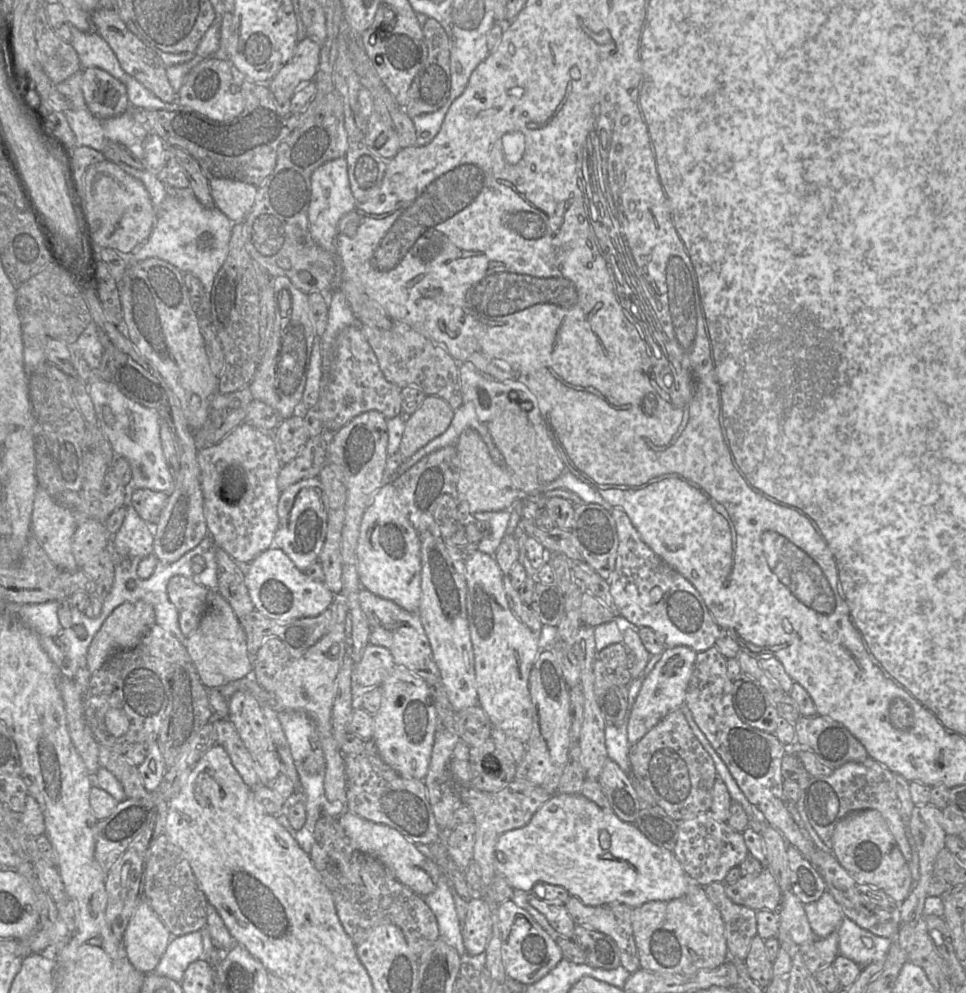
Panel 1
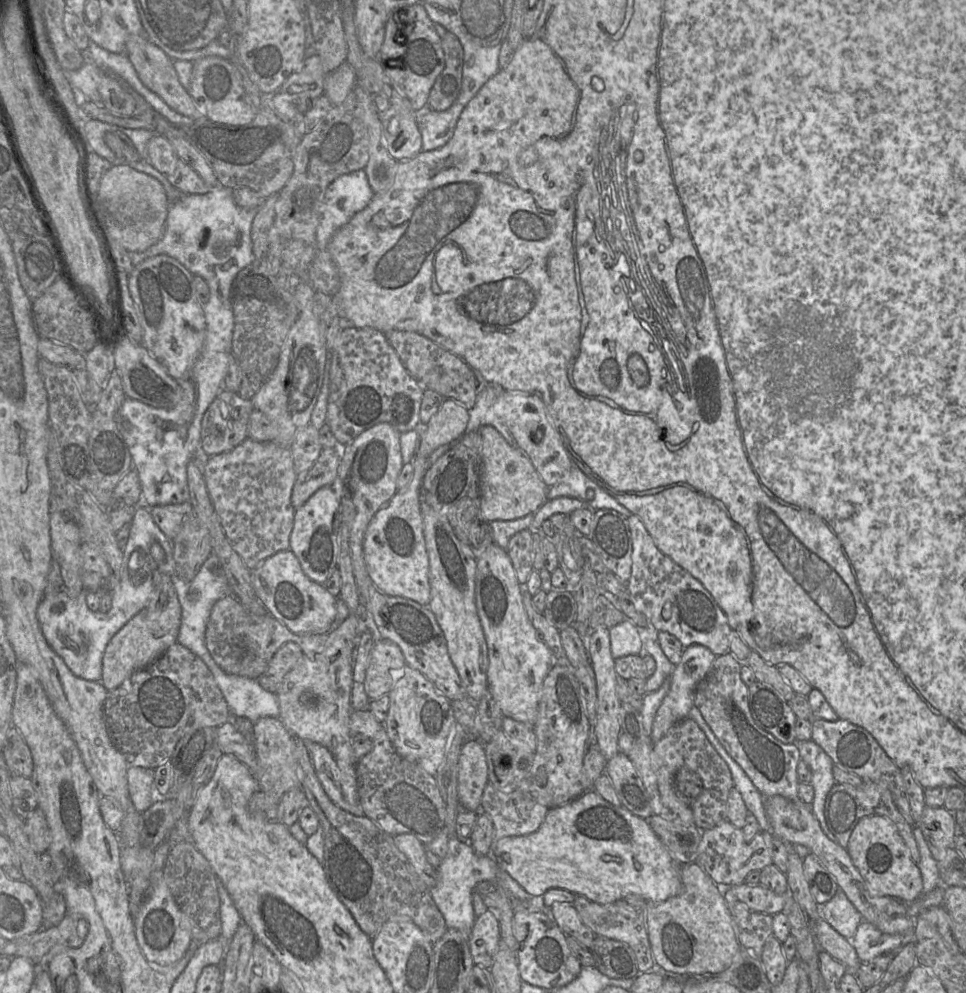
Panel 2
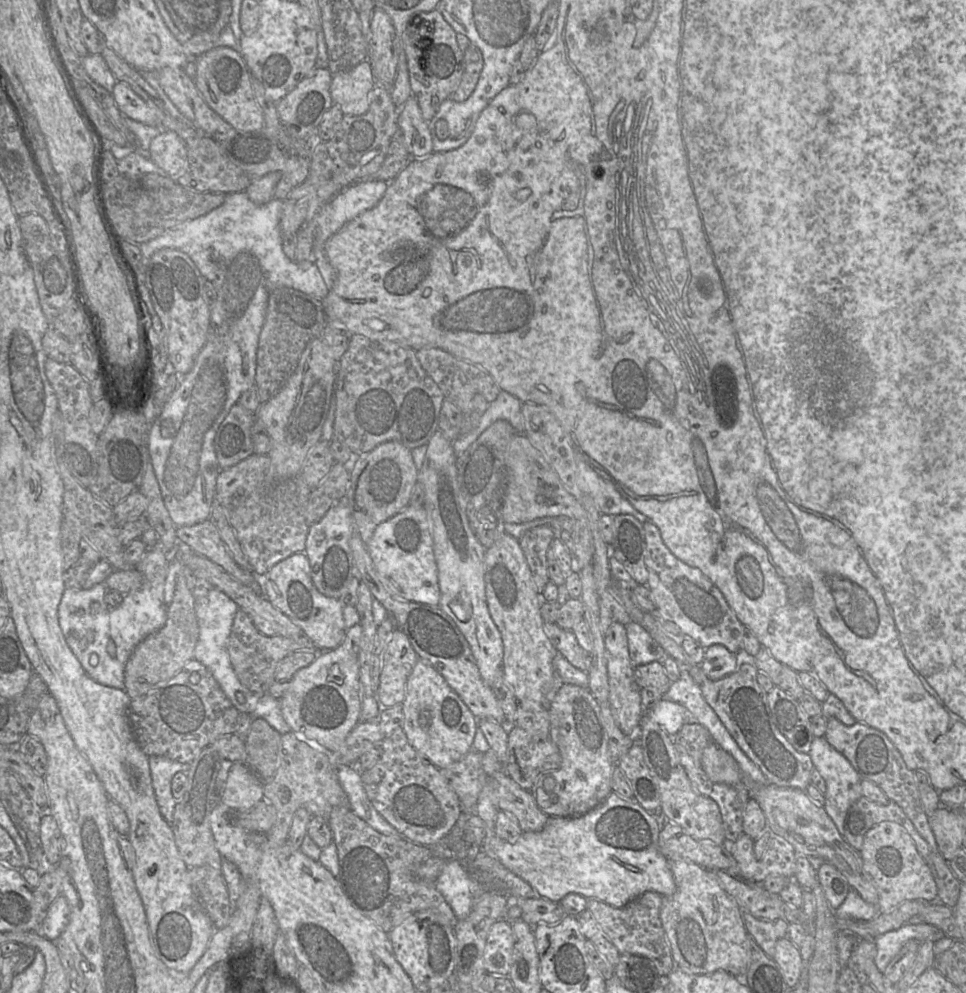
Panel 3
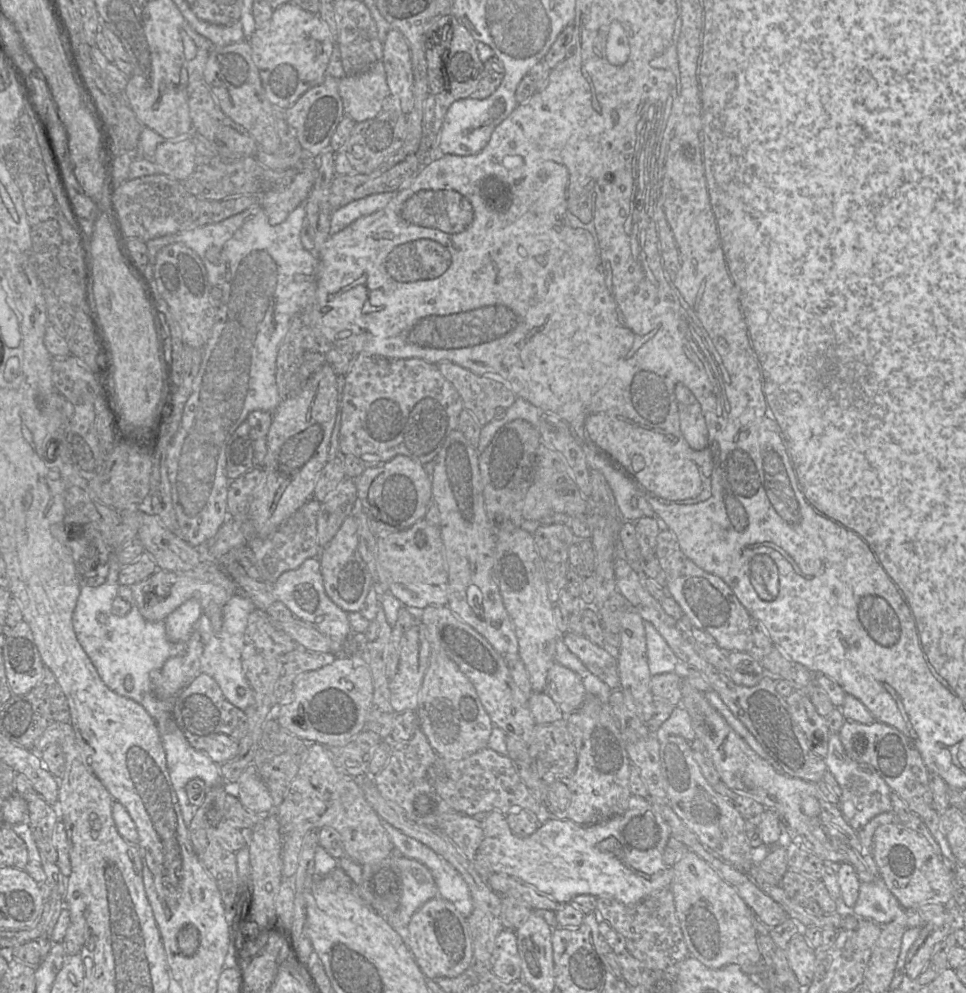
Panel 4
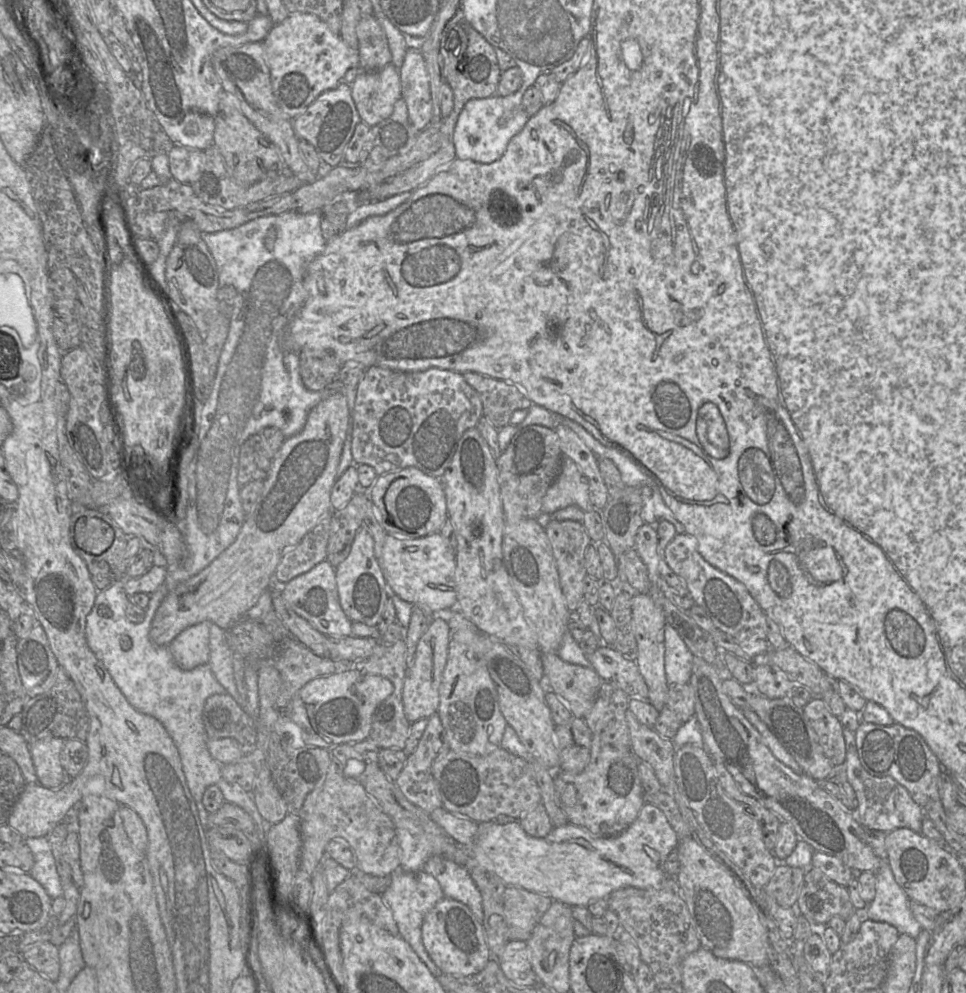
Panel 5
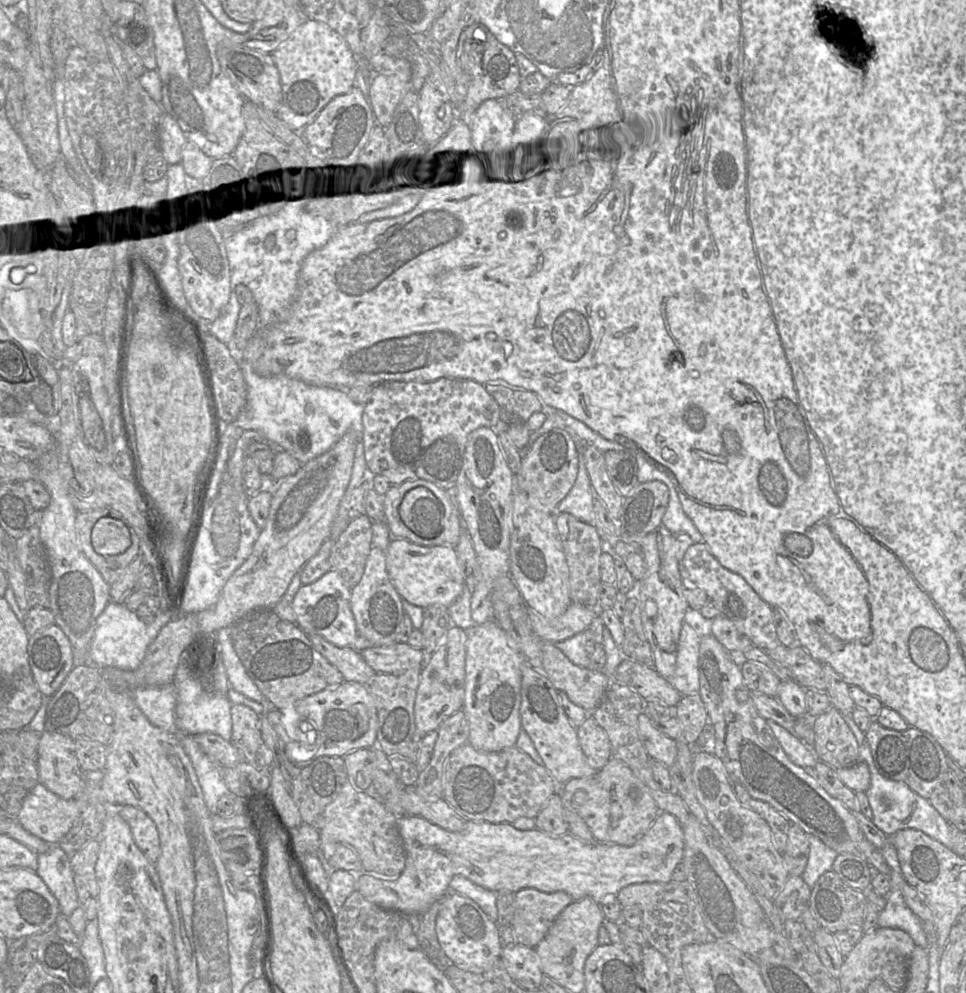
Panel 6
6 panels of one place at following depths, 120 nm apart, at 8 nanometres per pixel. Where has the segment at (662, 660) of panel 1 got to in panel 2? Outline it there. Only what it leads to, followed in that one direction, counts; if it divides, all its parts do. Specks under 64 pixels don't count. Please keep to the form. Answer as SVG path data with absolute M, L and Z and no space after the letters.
M691 645L684 649L679 664L675 665L669 676L669 690L665 695L651 728L651 737L654 742L659 741L669 729L681 720L689 717L689 711L694 705L694 695L697 685L705 678L709 672L716 655L707 647L702 645Z

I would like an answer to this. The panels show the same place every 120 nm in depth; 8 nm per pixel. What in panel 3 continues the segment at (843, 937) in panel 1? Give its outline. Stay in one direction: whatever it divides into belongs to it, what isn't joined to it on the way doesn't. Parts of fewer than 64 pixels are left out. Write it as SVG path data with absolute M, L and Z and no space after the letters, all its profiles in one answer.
M904 924L898 929L888 931L874 938L877 946L877 953L874 958L875 965L880 972L884 972L890 961L910 940L936 941L942 938L940 930L933 928L933 925Z

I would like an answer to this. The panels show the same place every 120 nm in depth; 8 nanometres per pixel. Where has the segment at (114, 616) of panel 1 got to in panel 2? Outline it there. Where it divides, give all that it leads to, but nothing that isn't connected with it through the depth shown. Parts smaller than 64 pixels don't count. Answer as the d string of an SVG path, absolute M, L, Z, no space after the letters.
M175 573L155 576L154 591L147 606L132 617L109 641L102 658L100 682L110 691L119 687L129 676L158 659L178 642L182 609L174 586Z

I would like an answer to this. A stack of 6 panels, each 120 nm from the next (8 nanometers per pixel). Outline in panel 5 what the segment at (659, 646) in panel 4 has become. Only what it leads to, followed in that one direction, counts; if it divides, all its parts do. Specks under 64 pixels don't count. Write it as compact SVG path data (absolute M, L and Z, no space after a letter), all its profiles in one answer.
M670 625L664 628L665 673L669 686L689 684L695 656Z

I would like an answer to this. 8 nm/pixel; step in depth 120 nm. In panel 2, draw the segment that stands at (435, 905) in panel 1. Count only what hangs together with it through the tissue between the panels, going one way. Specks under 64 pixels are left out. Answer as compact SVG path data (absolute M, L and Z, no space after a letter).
M454 836L450 837L448 851L437 868L435 885L431 888L431 897L442 913L448 929L457 929L463 933L463 935L469 937L477 917L472 904L473 894L476 886L483 881L495 882L496 885L507 892L509 896L522 901L533 897L506 871L501 869L492 856L479 855L473 850L469 843L462 842Z

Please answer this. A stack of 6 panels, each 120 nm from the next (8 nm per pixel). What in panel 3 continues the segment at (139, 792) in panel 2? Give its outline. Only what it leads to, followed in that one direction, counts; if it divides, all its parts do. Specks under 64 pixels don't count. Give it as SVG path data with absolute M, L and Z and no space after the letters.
M149 757L152 786L157 804L162 816L169 824L173 820L176 805L171 792L171 780L175 774L186 772L187 765L166 757Z

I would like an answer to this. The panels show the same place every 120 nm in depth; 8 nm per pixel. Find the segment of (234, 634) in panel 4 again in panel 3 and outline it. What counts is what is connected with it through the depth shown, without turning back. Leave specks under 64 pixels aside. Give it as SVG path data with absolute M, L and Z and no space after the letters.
M211 587L205 596L196 597L195 613L199 626L199 638L194 651L194 658L207 668L225 696L241 714L247 714L252 719L264 719L281 735L288 733L291 730L282 717L279 700L268 693L257 694L250 691L239 681L234 672L227 645L233 620L238 610L238 605L215 587Z

